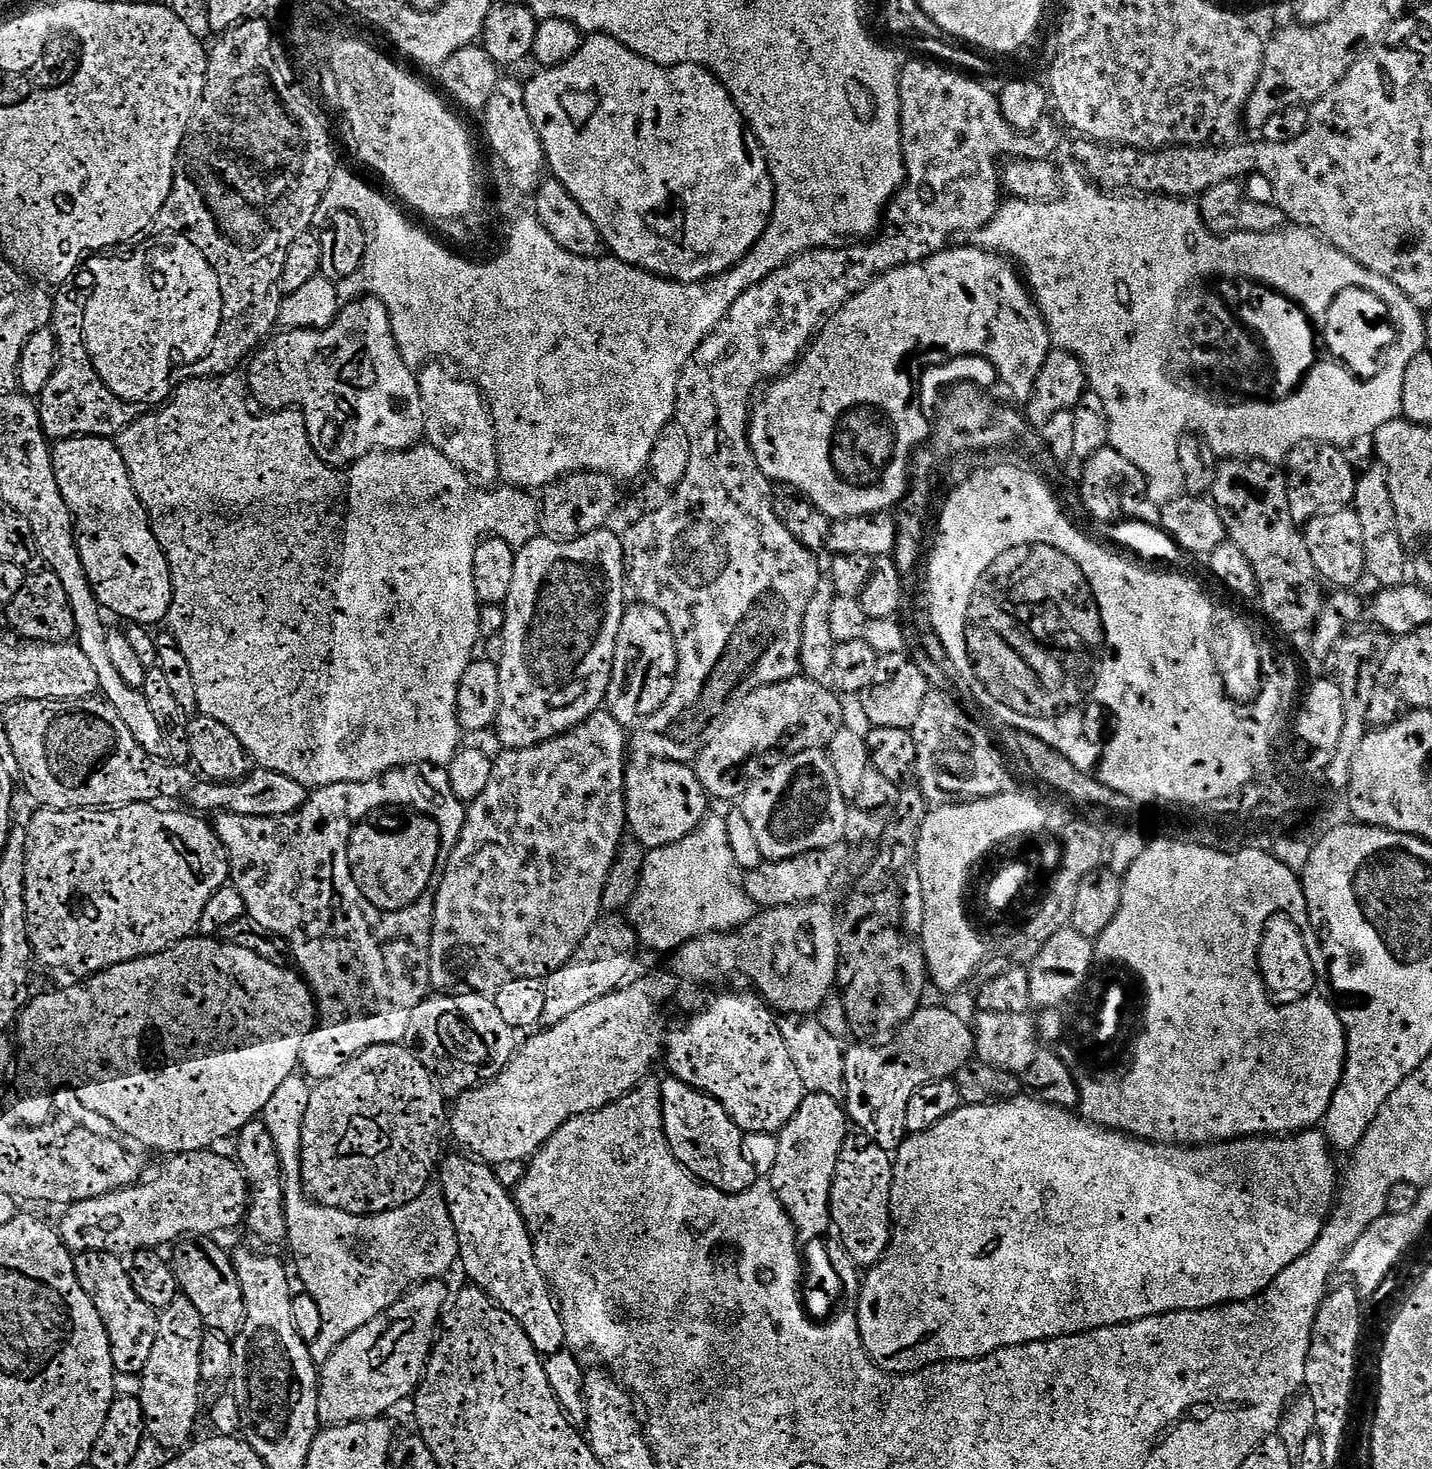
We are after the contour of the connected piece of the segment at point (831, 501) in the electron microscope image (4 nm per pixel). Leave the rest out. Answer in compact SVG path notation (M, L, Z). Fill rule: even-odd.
M949 246L942 252L932 253L924 260L913 264L903 264L901 268L884 272L875 280L871 280L856 296L848 299L833 314L832 319L821 328L812 343L808 345L804 355L800 357L800 363L787 374L779 377L763 393L764 397L762 397L763 395L759 397L758 403L750 412L748 438L754 458L769 480L777 485L788 484L795 488L807 496L808 500L833 522L846 518L884 514L895 509L910 488L910 465L913 454L908 451L907 427L910 423L903 418L903 408L905 403L914 396L914 389L918 384L917 378L926 368L951 363L956 360L955 356L985 356L996 368L1005 384L1012 389L1013 396L1020 401L1016 402L1020 404L1028 402L1036 386L1037 376L1041 373L1046 358L1054 348L1048 325L1044 323L1044 317L1040 315L1039 307L1034 306L1033 297L1018 271L1017 265L1009 257L995 250L979 246L971 247Z

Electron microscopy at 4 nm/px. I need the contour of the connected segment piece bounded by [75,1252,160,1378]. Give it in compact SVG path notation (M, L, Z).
M81 1252L75 1257L76 1277L86 1290L90 1302L98 1310L102 1322L108 1331L108 1337L112 1343L112 1364L121 1377L139 1377L150 1362L150 1354L154 1354L154 1346L158 1342L158 1330L160 1329L160 1318L157 1309L149 1306L147 1302L134 1290L134 1282L129 1265L114 1252Z

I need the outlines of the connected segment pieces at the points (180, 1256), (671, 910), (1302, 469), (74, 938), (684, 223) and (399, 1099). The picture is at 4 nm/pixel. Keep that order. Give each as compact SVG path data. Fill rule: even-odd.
M192 1238L185 1239L176 1248L181 1247L174 1259L176 1277L187 1303L192 1304L198 1314L202 1314L205 1325L211 1331L236 1334L244 1327L244 1295L233 1257L227 1256L216 1242L212 1238L204 1238L199 1242Z
M712 814L705 819L704 830L692 832L664 848L651 849L645 855L638 894L630 905L630 923L643 947L645 944L656 952L671 954L695 936L740 928L757 911L740 881L740 869L730 847L727 817Z
M1305 442L1303 444L1297 444L1291 452L1288 453L1286 457L1286 475L1288 477L1288 497L1290 498L1290 514L1292 515L1292 521L1298 524L1299 526L1306 526L1314 518L1319 516L1325 516L1326 514L1334 514L1335 512L1340 511L1341 508L1349 507L1356 493L1356 482L1358 479L1357 469L1352 469L1352 464L1343 456L1341 449L1335 444L1321 444L1319 442Z
M137 802L109 807L107 810L84 808L58 811L41 807L40 811L34 814L33 820L24 828L26 866L28 867L28 873L25 876L25 918L28 920L32 954L37 961L40 959L48 968L61 968L64 972L73 972L76 975L73 977L87 978L96 975L97 972L105 972L108 968L122 962L130 962L143 956L153 956L159 952L165 952L178 941L187 940L199 929L200 921L196 919L196 916L202 918L203 912L200 908L206 910L204 900L210 902L208 892L212 892L212 888L218 891L229 883L228 853L217 843L211 831L194 833L193 836L190 836L190 841L196 856L196 872L192 872L192 864L188 864L188 860L184 860L184 856L180 856L180 852L172 852L172 844L177 837L173 835L171 822L156 808L159 807L148 802Z
M592 34L581 43L580 49L569 60L537 73L532 81L524 84L524 93L526 108L530 110L530 118L544 147L547 167L550 172L552 168L551 175L562 182L566 190L570 190L578 206L586 210L590 222L598 226L607 251L615 259L632 264L635 268L643 268L646 272L653 272L654 275L662 276L665 280L678 280L682 284L698 284L723 276L725 272L736 267L743 260L744 255L756 245L758 238L762 238L762 234L768 229L776 205L776 188L772 185L772 176L768 173L768 162L763 155L756 154L756 157L752 157L748 153L749 137L746 135L744 115L738 110L732 95L707 68L699 68L696 64L679 64L673 68L663 68L660 64L634 54L613 36Z
M403 1043L383 1044L374 1046L355 1056L350 1063L334 1075L319 1081L312 1088L312 1097L306 1109L305 1124L302 1126L301 1144L301 1178L304 1179L304 1187L311 1199L317 1204L325 1204L328 1208L346 1210L350 1214L359 1216L374 1216L378 1212L389 1212L392 1208L401 1208L403 1204L409 1204L422 1190L433 1183L434 1173L442 1160L440 1152L440 1135L444 1132L444 1123L448 1120L448 1108L446 1097L438 1083L437 1077L428 1071L428 1067L422 1063L411 1047L404 1048Z

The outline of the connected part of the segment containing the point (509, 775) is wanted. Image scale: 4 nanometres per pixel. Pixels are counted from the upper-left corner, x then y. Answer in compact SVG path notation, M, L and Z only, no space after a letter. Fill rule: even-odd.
M597 710L593 712L588 719L583 720L577 728L572 728L569 732L564 732L560 736L555 736L552 740L543 740L541 744L535 744L529 748L504 750L501 751L502 754L500 757L498 755L495 757L492 765L492 773L490 774L490 782L487 784L486 790L482 790L482 794L478 794L478 798L467 805L460 837L456 840L456 844L452 847L452 851L447 853L445 877L442 878L441 888L437 892L436 906L431 911L432 945L430 946L430 978L432 979L431 987L435 989L437 993L448 994L453 990L471 990L477 994L492 994L502 986L506 986L506 982L514 982L515 980L544 980L560 969L560 967L576 953L578 946L586 938L586 934L596 925L597 920L601 919L602 890L606 886L606 878L610 874L612 864L616 861L616 854L619 852L621 843L626 836L626 809L624 806L624 773L626 771L626 759L624 760L624 732L626 732L625 725L620 724L609 711Z

